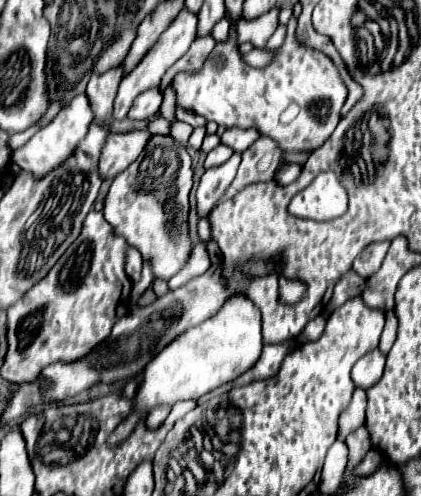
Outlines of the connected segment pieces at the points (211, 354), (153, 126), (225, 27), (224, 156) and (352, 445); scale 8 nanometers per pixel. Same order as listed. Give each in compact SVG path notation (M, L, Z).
M232 297L202 325L184 331L164 347L144 369L144 381L136 393L136 409L150 411L156 405L198 399L216 387L234 381L254 367L263 348L261 312L248 297Z
M156 119L156 121L152 121L150 123L150 127L148 127L148 131L152 133L152 135L170 135L170 121L168 119Z
M222 19L220 23L216 23L212 37L216 39L216 43L226 43L228 37L230 37L230 23L226 19Z
M218 145L216 149L212 149L212 151L208 153L208 157L206 157L206 161L204 161L204 167L210 169L210 167L216 167L216 165L222 165L222 163L226 163L226 161L230 159L232 153L234 153L234 151L232 151L230 147Z
M362 425L360 429L356 429L354 433L350 433L348 437L346 437L346 445L348 445L348 449L350 449L350 461L348 461L348 471L350 469L354 469L360 461L362 461L362 457L372 449L372 443L370 443L370 433L368 433L368 429Z

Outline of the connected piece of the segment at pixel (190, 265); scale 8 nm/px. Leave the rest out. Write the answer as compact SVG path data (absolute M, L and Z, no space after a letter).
M198 242L198 245L192 249L192 255L188 259L188 263L168 281L168 289L178 289L182 285L186 285L188 281L202 275L206 271L206 267L210 267L210 257L206 253L206 243Z

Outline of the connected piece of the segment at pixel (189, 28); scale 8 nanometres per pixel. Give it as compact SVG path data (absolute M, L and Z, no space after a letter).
M182 9L182 13L170 23L170 27L160 35L160 39L146 51L146 55L142 57L142 61L122 79L120 89L118 89L118 95L116 95L116 101L114 101L114 113L112 113L112 119L114 121L126 119L126 115L128 115L134 99L142 91L160 85L160 79L164 77L164 73L190 49L190 43L196 39L196 25L198 25L198 17L194 13Z

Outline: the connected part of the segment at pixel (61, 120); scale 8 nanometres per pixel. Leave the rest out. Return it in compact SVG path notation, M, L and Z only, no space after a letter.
M84 93L76 95L48 125L44 125L42 129L38 129L36 135L26 145L22 145L20 149L16 149L12 153L12 161L16 165L20 165L24 171L32 173L36 179L42 179L42 175L46 175L48 171L52 171L54 167L58 167L60 163L64 163L74 153L74 149L78 147L78 143L88 133L88 125L92 123L92 119L94 119L94 113L90 109L88 97Z

